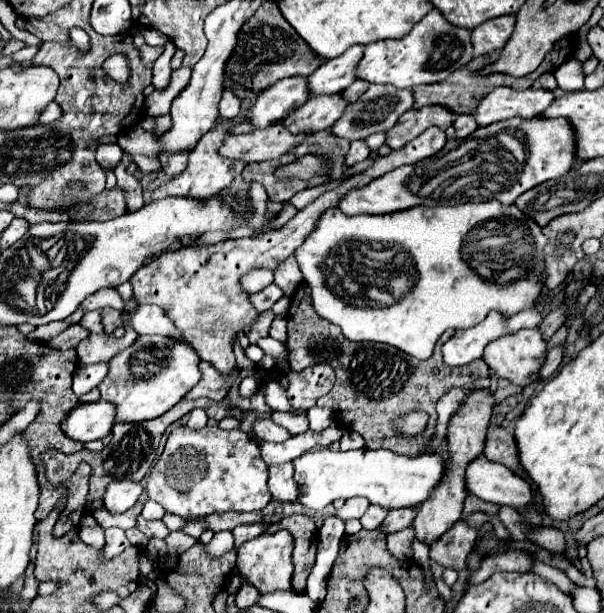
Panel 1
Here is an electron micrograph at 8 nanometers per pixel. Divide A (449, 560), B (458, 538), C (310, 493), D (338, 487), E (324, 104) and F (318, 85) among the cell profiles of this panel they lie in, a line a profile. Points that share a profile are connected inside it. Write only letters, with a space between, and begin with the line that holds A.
A B
C D
E
F

